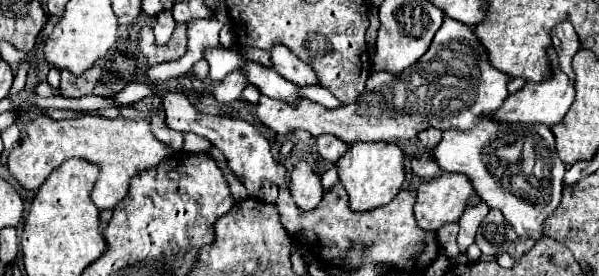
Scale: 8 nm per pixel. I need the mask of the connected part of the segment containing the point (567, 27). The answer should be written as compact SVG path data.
M561 21L553 33L551 33L551 41L553 41L553 47L559 55L559 65L561 69L573 79L573 69L571 69L571 59L573 55L579 51L581 43L579 43L579 37L573 29L573 25L569 21Z

